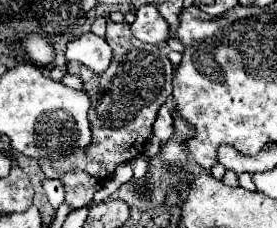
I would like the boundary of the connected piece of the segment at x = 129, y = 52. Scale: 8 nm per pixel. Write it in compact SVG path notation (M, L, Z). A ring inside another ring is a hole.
M107 24L107 44L113 48L113 62L103 74L91 74L91 70L77 62L67 62L67 72L83 80L83 90L91 98L93 106L89 110L93 142L83 154L73 154L65 158L65 166L41 166L47 178L61 178L67 170L83 170L95 178L109 178L115 168L123 162L135 160L143 144L151 136L151 126L157 118L159 108L171 94L173 66L167 52L159 46L139 42L127 24Z

